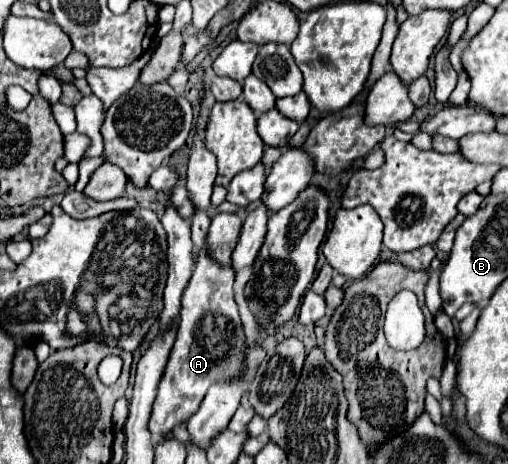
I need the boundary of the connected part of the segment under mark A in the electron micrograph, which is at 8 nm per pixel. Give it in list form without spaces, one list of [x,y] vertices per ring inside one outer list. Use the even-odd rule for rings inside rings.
[[[201,248],[191,282],[181,298],[177,338],[159,384],[157,400],[153,404],[153,414],[149,420],[149,432],[153,440],[169,434],[177,422],[189,420],[189,416],[197,412],[213,382],[223,382],[241,374],[241,346],[245,342],[245,334],[233,298],[233,282],[235,272],[231,264],[221,266],[211,258],[207,248]]]

